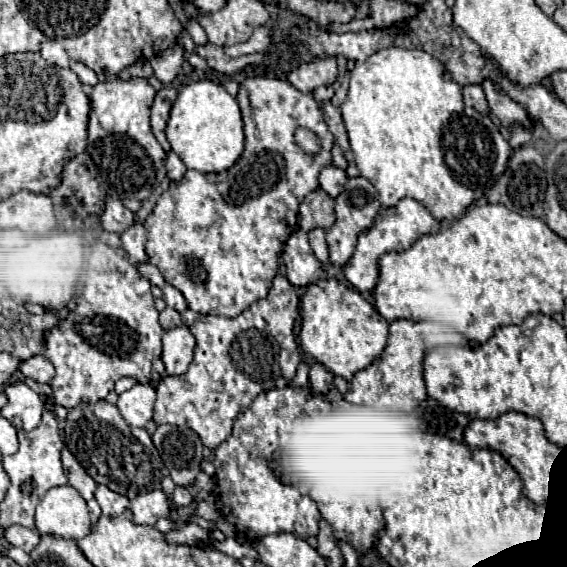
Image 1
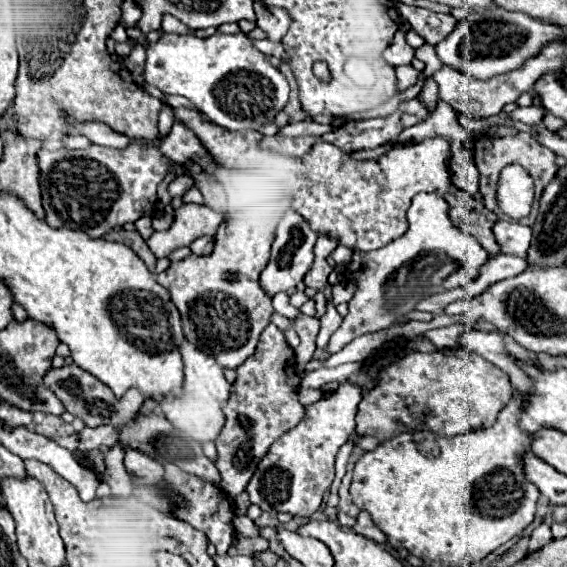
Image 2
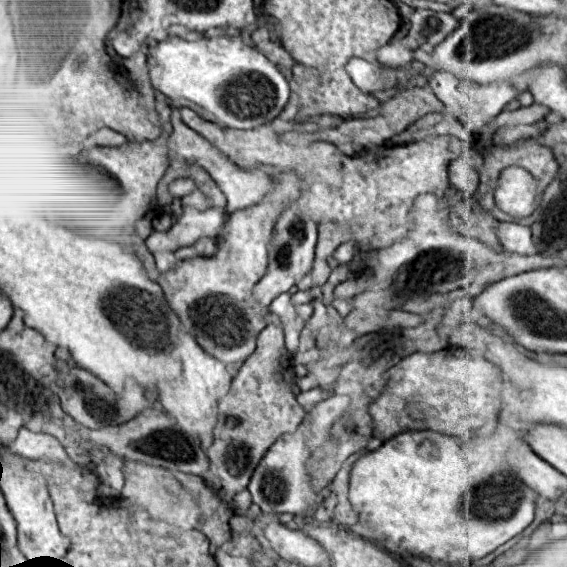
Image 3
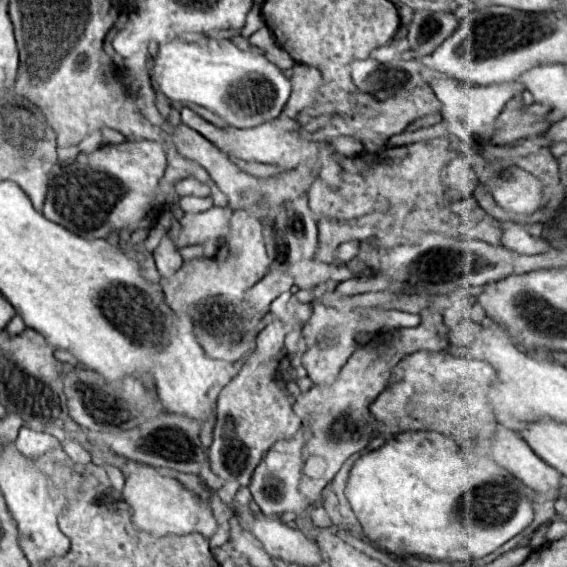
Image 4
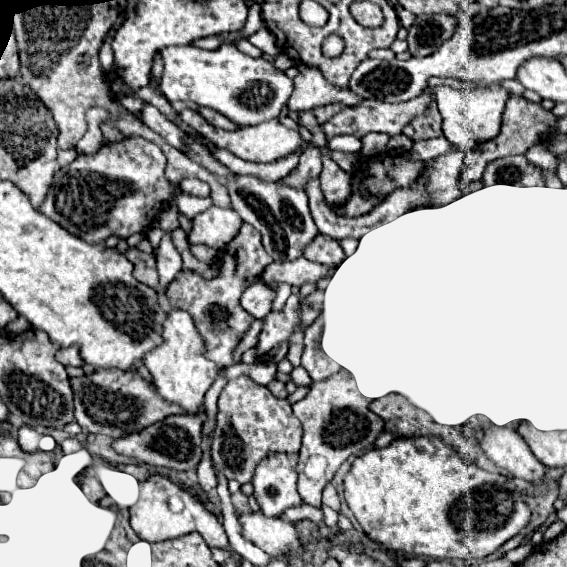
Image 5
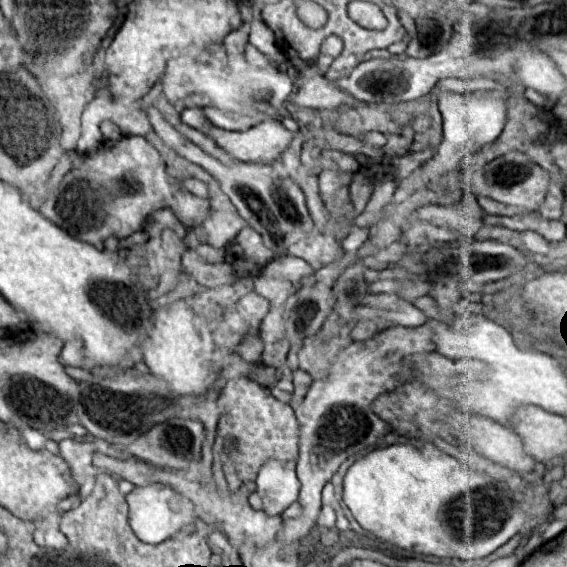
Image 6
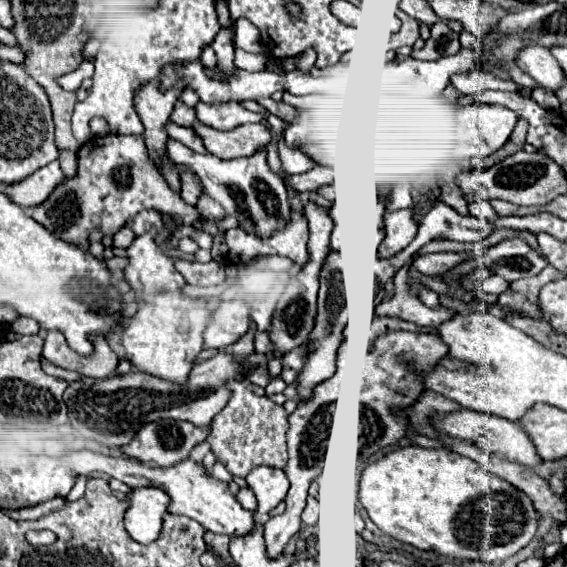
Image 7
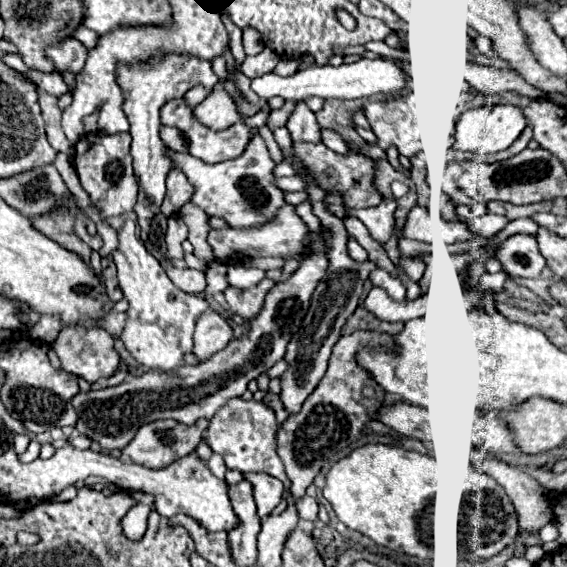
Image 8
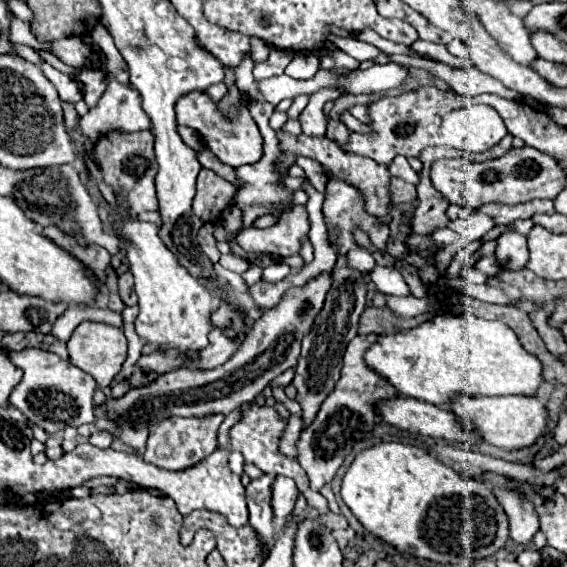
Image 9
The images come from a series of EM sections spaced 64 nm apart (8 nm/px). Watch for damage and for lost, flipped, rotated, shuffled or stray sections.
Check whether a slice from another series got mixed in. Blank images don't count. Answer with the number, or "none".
1

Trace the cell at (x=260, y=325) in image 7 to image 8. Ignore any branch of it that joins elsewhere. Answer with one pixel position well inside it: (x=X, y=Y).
(x=245, y=302)

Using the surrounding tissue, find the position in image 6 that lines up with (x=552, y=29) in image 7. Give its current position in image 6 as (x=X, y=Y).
(x=544, y=28)

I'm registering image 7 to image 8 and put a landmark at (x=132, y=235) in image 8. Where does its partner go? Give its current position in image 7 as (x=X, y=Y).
(x=145, y=234)

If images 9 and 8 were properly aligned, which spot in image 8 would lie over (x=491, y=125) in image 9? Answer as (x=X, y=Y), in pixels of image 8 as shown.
(x=510, y=125)

